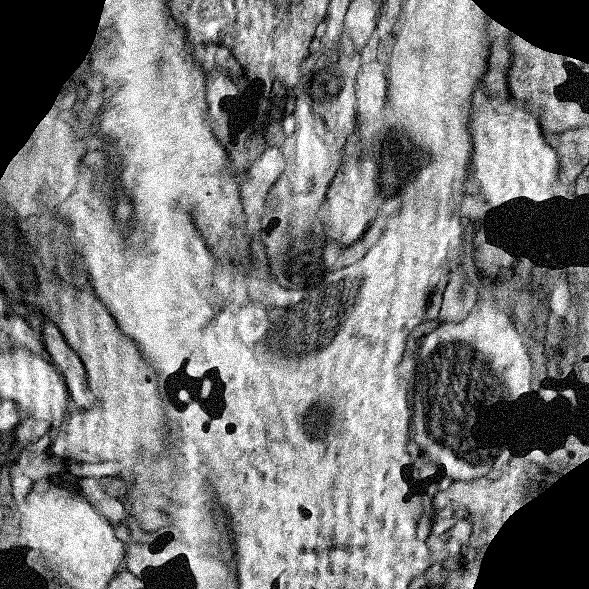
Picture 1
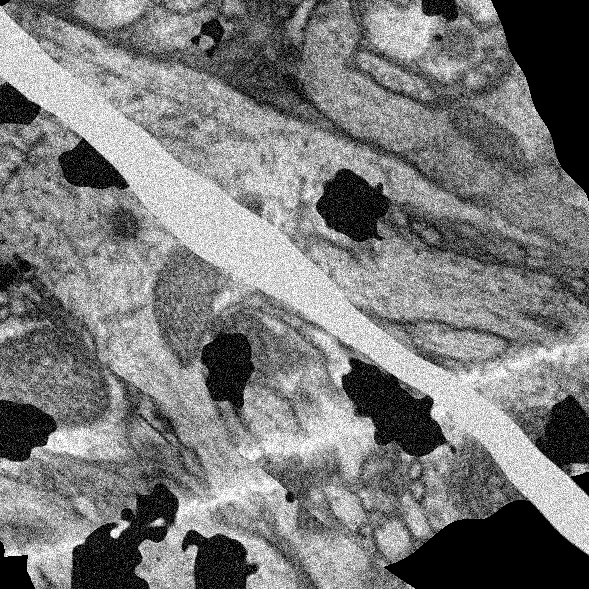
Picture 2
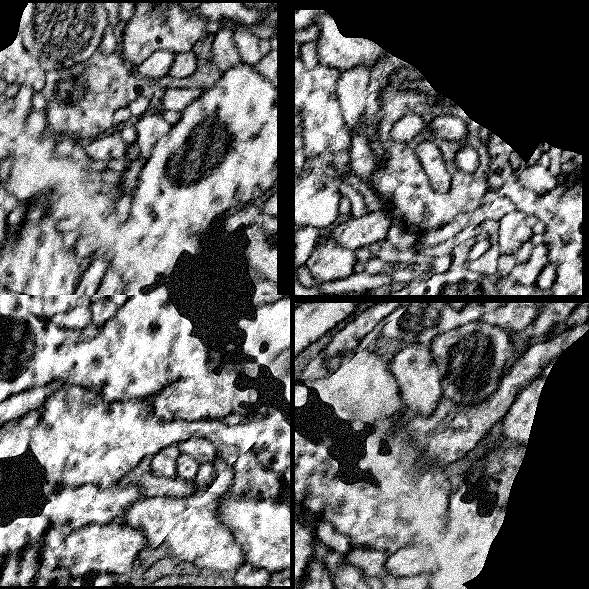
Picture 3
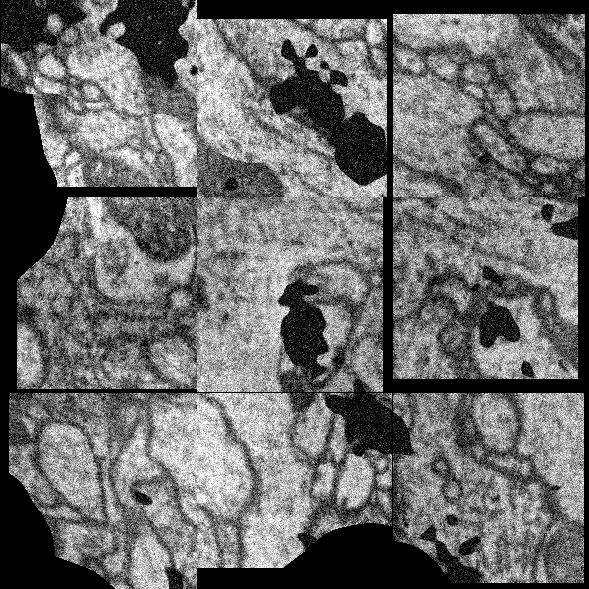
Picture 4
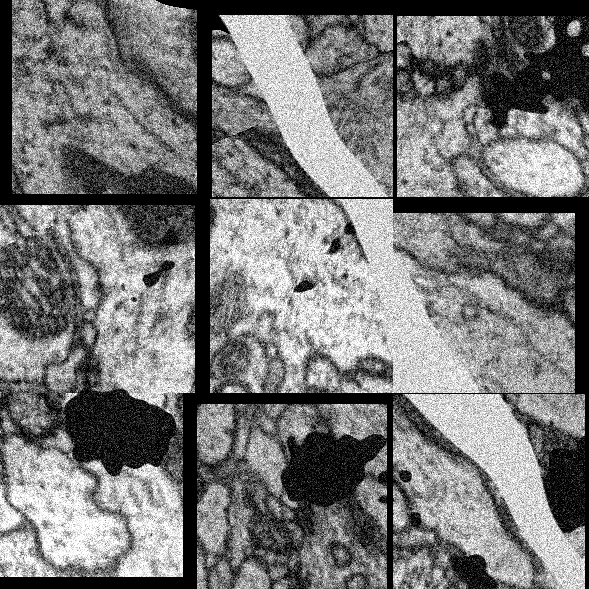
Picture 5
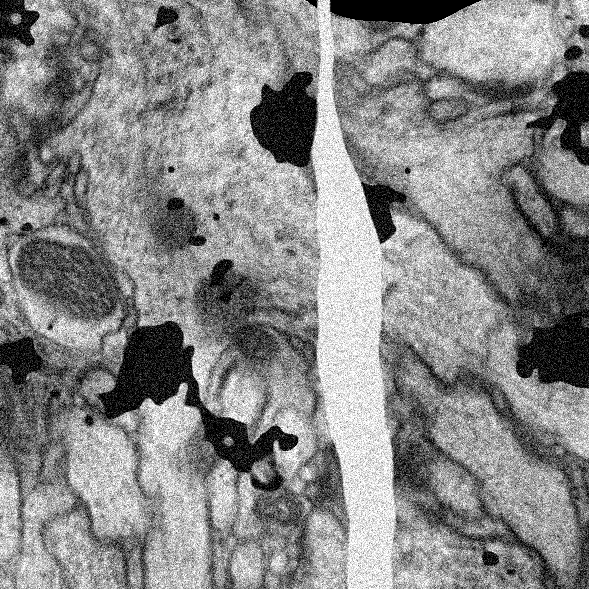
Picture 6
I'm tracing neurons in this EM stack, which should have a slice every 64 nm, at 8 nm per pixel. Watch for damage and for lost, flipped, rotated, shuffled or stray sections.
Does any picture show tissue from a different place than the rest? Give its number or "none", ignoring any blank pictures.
3

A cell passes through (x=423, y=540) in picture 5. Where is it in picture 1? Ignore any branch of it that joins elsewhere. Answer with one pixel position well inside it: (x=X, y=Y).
(x=214, y=55)

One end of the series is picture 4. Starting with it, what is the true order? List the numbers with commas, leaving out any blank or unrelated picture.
4, 5, 6, 1, 2

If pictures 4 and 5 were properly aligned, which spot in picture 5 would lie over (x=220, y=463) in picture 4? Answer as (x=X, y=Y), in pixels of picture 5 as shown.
(x=96, y=523)

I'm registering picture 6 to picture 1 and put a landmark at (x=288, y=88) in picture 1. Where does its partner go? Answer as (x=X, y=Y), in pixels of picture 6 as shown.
(x=321, y=508)

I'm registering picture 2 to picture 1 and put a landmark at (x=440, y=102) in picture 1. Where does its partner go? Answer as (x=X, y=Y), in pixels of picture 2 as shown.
(x=330, y=565)

